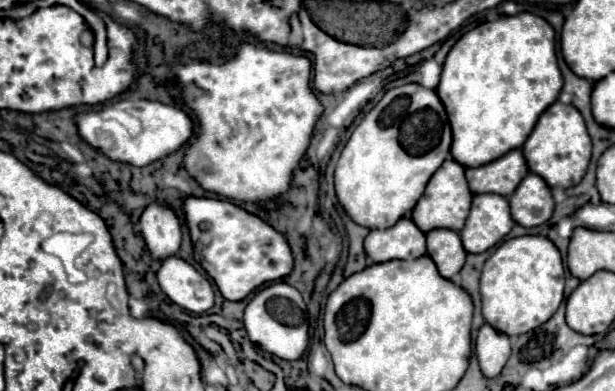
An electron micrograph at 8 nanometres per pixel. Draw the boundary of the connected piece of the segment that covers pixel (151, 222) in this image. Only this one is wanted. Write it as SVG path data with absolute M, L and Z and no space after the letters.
M150 204L140 216L140 236L154 260L166 260L180 248L182 232L176 214L160 204Z

